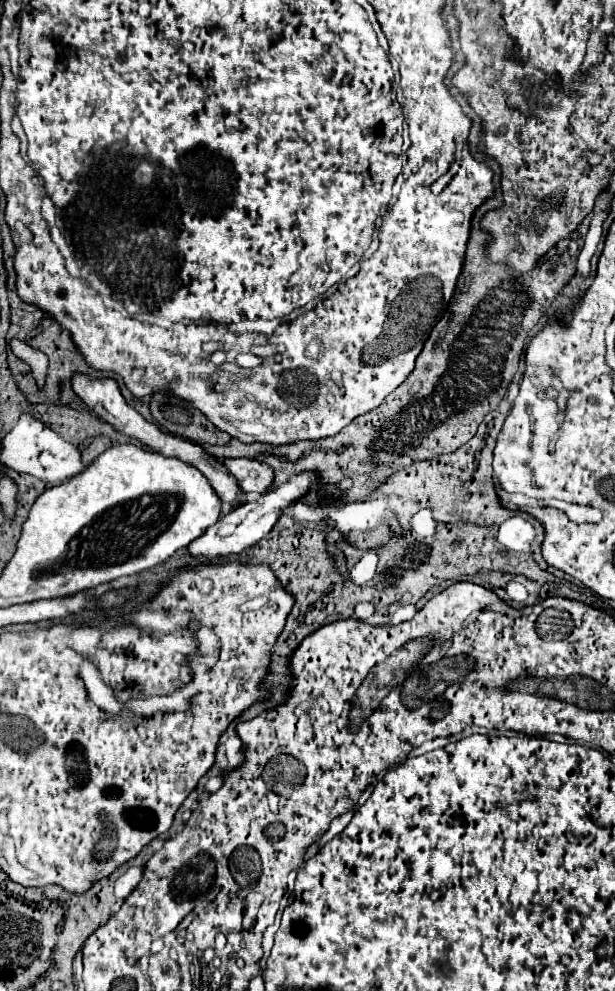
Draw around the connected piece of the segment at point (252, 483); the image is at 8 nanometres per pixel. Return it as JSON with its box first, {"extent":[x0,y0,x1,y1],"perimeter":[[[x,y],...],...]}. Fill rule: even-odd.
{"extent":[224,459,274,493],"perimeter":[[[224,459],[224,467],[238,479],[238,485],[242,491],[254,491],[254,493],[266,493],[272,485],[274,471],[258,461],[250,459]]]}

